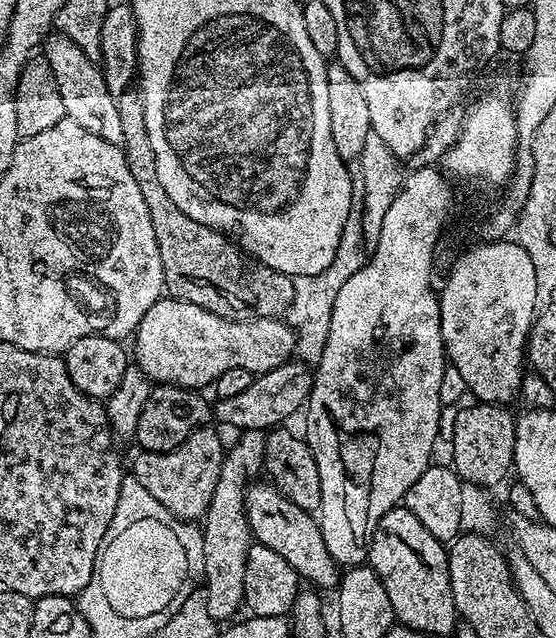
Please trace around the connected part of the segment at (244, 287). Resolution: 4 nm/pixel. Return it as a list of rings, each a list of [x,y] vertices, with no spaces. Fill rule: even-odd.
[[[141,92],[119,93],[116,100],[120,111],[120,124],[124,131],[121,146],[126,152],[132,179],[136,179],[136,187],[140,187],[140,195],[144,195],[148,215],[152,215],[152,231],[156,231],[156,243],[160,247],[160,263],[164,267],[165,292],[171,297],[178,297],[181,301],[196,303],[196,307],[204,307],[204,311],[212,311],[224,319],[254,321],[258,317],[281,318],[290,308],[294,298],[294,278],[260,263],[223,233],[217,233],[212,227],[204,227],[204,223],[196,223],[196,219],[184,215],[184,211],[180,211],[176,203],[172,203],[168,191],[160,187],[160,179],[156,175],[156,154],[152,152],[152,142],[148,140],[148,122],[144,119]]]

